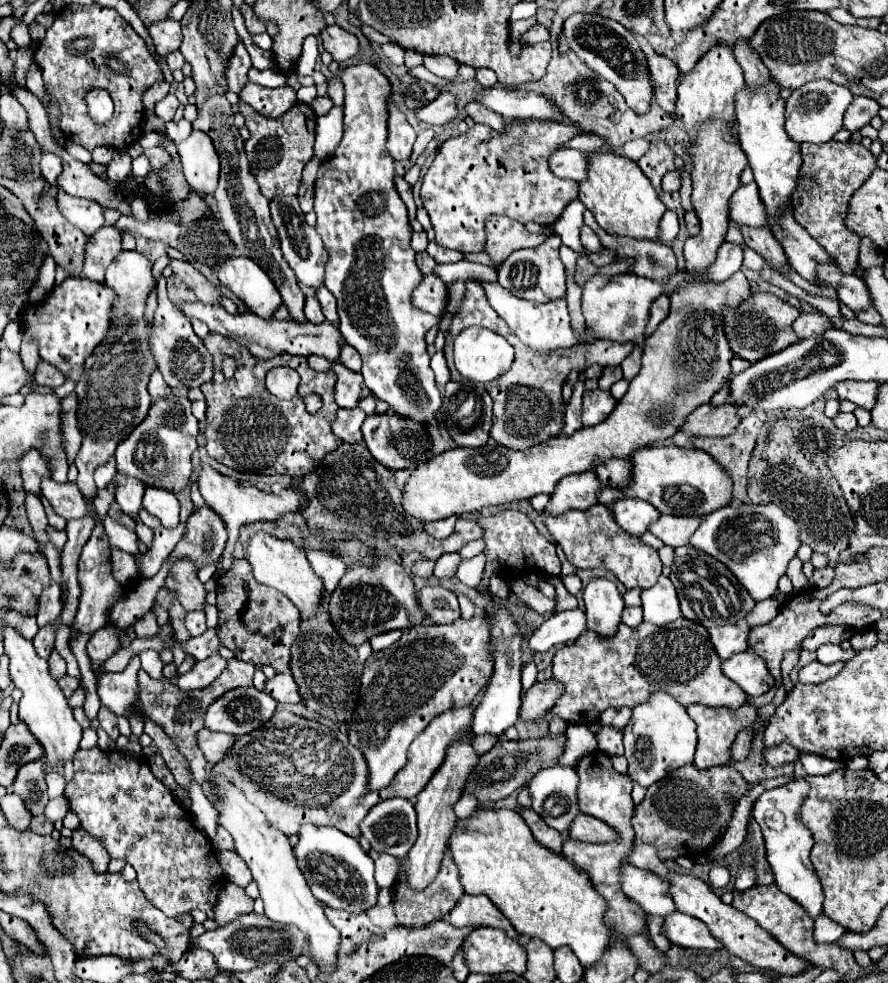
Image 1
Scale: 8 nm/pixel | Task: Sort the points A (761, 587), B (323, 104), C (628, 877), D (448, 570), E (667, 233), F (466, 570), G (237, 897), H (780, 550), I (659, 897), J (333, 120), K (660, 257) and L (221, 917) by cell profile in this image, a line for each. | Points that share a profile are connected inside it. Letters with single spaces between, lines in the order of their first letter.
A H
B
C I
D
E
F
G L
J
K

